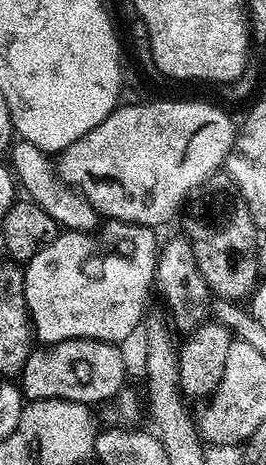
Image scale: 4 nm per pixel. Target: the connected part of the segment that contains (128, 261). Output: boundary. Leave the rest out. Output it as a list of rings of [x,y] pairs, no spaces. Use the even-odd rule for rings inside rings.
[[[116,221],[106,222],[104,226],[96,235],[62,230],[51,245],[39,249],[39,253],[24,264],[25,304],[33,334],[42,344],[68,339],[98,339],[121,345],[136,327],[138,330],[142,326],[147,314],[145,306],[149,303],[149,290],[154,290],[157,277],[159,242],[153,236],[156,235],[154,228]]]

